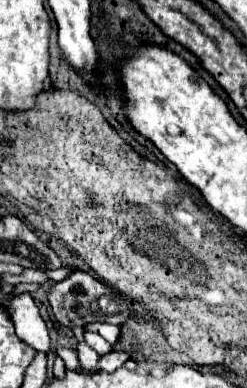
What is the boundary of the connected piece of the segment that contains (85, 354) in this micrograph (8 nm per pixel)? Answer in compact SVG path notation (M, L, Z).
M86 326L82 328L74 328L72 334L76 338L76 350L78 350L78 360L80 360L80 366L86 368L86 370L96 370L96 364L98 364L98 358L100 354L96 354L86 342L84 342L84 332L86 332Z

